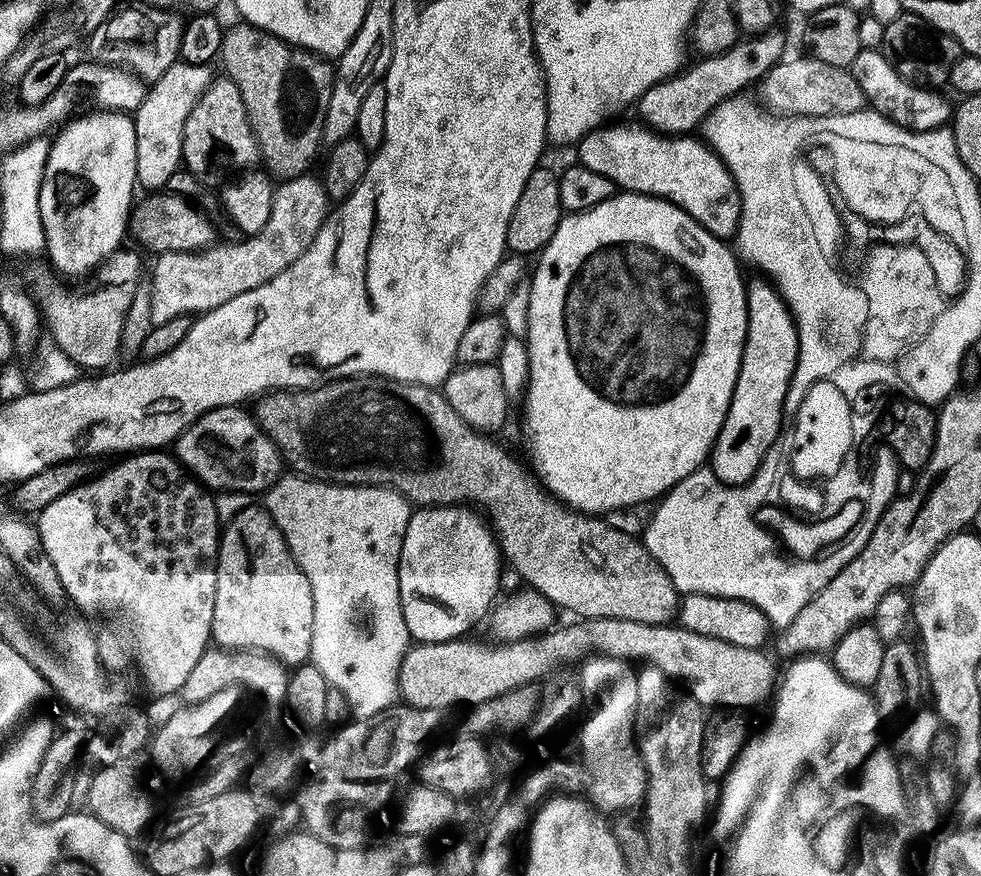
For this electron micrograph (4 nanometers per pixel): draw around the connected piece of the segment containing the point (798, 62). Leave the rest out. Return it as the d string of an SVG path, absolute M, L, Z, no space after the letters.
M811 55L780 61L768 71L760 82L761 101L777 115L828 117L863 111L867 100L862 88L849 69L830 66Z

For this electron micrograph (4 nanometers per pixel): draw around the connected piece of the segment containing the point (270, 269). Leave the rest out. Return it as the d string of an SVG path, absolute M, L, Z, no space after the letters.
M305 174L275 186L276 192L271 193L272 209L266 218L266 226L262 226L260 232L240 238L244 240L238 241L237 244L217 243L197 252L162 252L155 257L156 269L152 272L152 284L150 283L150 314L153 325L170 322L170 318L187 314L203 314L222 306L222 302L230 302L230 298L246 294L246 290L254 290L270 282L270 278L282 274L282 270L286 270L311 246L312 239L324 225L324 217L330 211L330 201L323 183L317 177L315 180L312 174Z

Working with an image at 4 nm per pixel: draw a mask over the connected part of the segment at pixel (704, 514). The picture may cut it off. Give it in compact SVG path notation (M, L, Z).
M862 444L838 462L838 466L832 470L836 472L834 510L828 510L826 500L824 508L814 510L812 526L808 526L806 508L780 502L776 498L776 486L784 486L784 480L772 480L776 466L774 454L768 454L760 463L756 477L747 484L723 484L708 466L694 470L664 493L655 505L656 513L648 529L642 533L644 546L661 564L680 594L701 592L745 600L766 614L773 629L783 630L790 626L790 622L794 622L798 610L802 610L812 596L817 596L834 578L834 574L838 574L838 570L846 567L859 554L862 546L866 546L878 518L897 495L895 482L900 468L896 463L896 455L887 446L879 447L868 452L873 460L872 467L860 464L867 454Z

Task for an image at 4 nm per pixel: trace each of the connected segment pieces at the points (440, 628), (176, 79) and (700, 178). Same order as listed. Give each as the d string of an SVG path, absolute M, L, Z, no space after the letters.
M424 506L413 511L406 526L406 538L402 542L400 555L398 586L406 630L413 641L441 644L447 640L459 640L465 634L471 633L468 631L483 616L485 619L489 615L497 599L496 591L500 588L500 564L502 568L500 545L485 517L479 511L471 512L468 508L471 507Z
M177 62L162 74L162 78L151 81L144 93L142 106L134 113L134 134L136 135L136 182L144 190L160 190L165 187L170 174L181 171L184 155L182 154L182 130L190 110L198 98L214 79L213 69L207 64L194 66Z
M605 123L578 141L574 148L578 163L586 166L586 170L594 170L597 174L610 178L617 189L638 192L642 196L656 196L659 200L669 200L671 204L677 204L683 212L694 218L694 222L698 222L719 240L727 241L735 237L736 227L740 224L740 191L730 170L720 161L720 156L713 148L709 148L703 139L691 135L665 136L664 133L653 132L646 126L616 123Z

